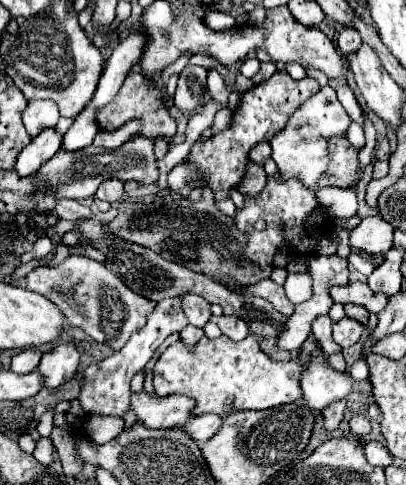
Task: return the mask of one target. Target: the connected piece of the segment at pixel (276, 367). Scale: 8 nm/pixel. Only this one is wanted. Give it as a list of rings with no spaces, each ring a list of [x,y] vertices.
[[[204,335],[194,347],[188,347],[184,341],[176,341],[160,355],[160,359],[154,365],[154,389],[158,397],[168,397],[174,393],[192,397],[196,401],[192,415],[216,413],[220,417],[228,417],[234,411],[272,409],[300,399],[300,367],[296,365],[296,361],[274,361],[260,349],[258,339],[252,335],[248,335],[242,341],[232,341],[226,335],[220,335],[218,339],[208,339]]]

